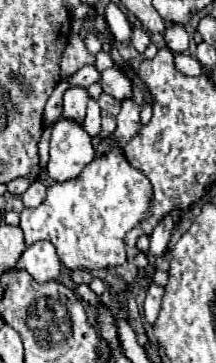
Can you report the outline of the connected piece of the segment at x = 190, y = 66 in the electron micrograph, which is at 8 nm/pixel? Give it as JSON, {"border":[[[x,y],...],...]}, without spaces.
{"border":[[[176,54],[174,56],[174,64],[176,68],[182,72],[182,74],[188,74],[188,76],[198,76],[200,74],[200,62],[190,58],[190,56],[184,56],[184,54]]]}

